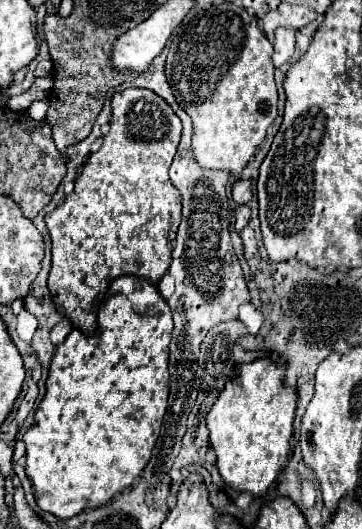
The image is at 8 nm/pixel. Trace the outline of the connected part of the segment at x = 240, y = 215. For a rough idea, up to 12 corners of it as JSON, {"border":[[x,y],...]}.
{"border":[[239,206],[235,210],[235,230],[247,226],[251,216],[249,206]]}

